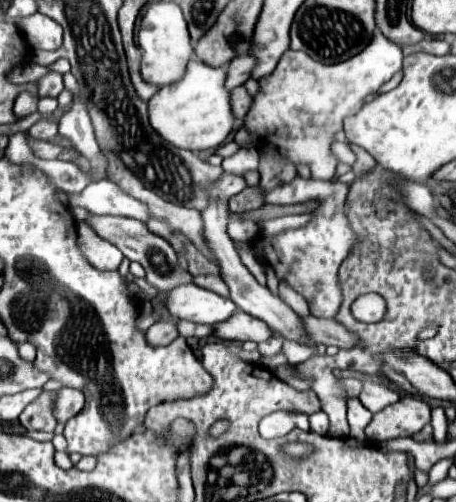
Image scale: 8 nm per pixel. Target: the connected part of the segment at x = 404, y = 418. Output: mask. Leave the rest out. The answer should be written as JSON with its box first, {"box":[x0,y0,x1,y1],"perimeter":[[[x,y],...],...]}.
{"box":[365,394,431,442],"perimeter":[[[403,394],[399,402],[373,414],[373,420],[365,428],[369,440],[385,442],[391,438],[405,438],[419,432],[431,422],[431,408],[413,396]]]}

